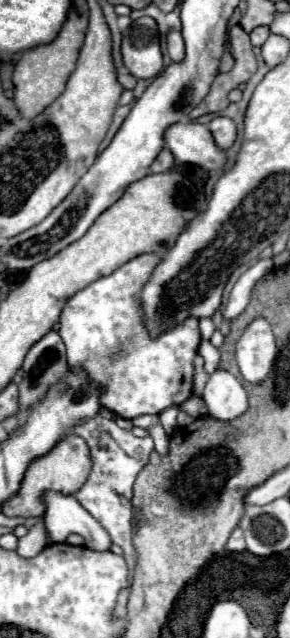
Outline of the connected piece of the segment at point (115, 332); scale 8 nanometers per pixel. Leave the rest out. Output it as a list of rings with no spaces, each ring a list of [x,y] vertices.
[[[141,254],[129,260],[113,274],[95,280],[93,284],[89,284],[87,288],[71,296],[59,318],[59,334],[67,346],[67,358],[71,368],[77,370],[79,366],[83,366],[89,378],[97,386],[105,388],[105,394],[101,396],[101,406],[109,408],[111,412],[127,420],[133,420],[141,414],[159,414],[169,406],[183,404],[193,394],[193,360],[201,344],[199,320],[187,318],[181,326],[177,326],[175,330],[155,340],[149,338],[143,326],[143,312],[139,308],[139,292],[141,292],[141,286],[149,280],[159,260],[161,258],[157,254]]]

